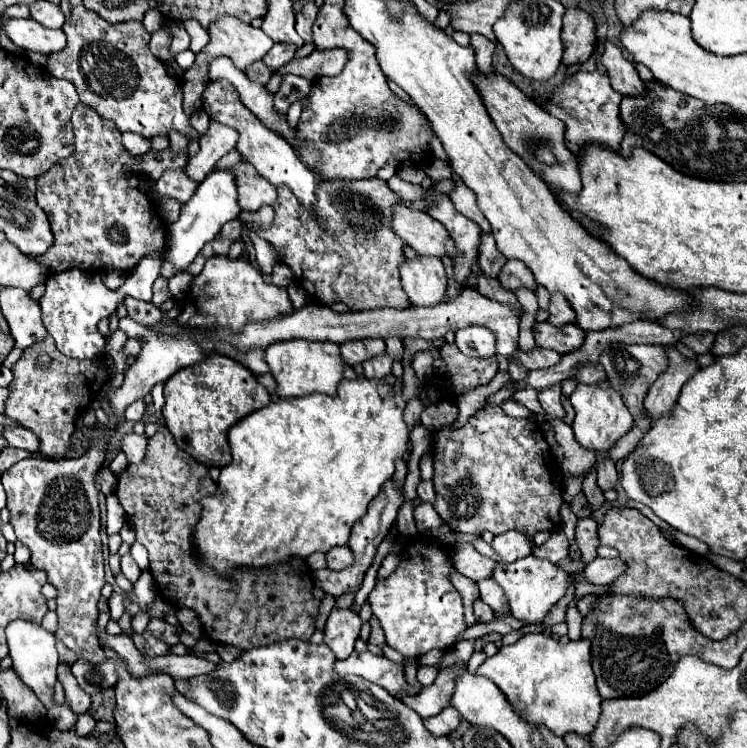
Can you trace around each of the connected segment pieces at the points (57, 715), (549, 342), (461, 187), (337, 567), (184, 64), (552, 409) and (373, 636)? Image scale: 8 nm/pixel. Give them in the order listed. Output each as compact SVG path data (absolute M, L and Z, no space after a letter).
M12 621L6 627L6 637L8 637L8 647L10 647L10 657L12 657L12 667L20 675L20 679L38 695L38 699L44 703L48 711L48 719L56 723L58 731L68 731L74 727L78 721L78 715L68 707L68 703L56 703L54 701L54 683L56 683L56 667L58 667L58 651L56 651L56 637L46 631L38 623L28 623L28 621Z
M548 321L536 323L532 327L532 333L538 347L554 349L560 355L578 349L584 343L584 335L586 335L578 325L564 325L562 331L562 327L552 327Z
M461 180L454 181L454 183L454 188L450 191L450 199L452 199L454 207L456 207L462 215L466 215L466 217L470 217L472 221L476 221L476 223L480 225L482 233L490 231L490 223L488 223L488 219L482 215L482 211L478 209L474 191L468 189Z
M342 545L342 547L334 547L332 551L326 553L326 561L328 561L328 569L334 569L334 571L342 571L344 567L350 567L352 565L352 551L348 545Z
M186 49L186 51L178 53L174 59L176 59L176 63L180 65L180 69L182 69L182 71L188 71L188 69L194 65L196 53L194 53L194 51L190 51L190 49Z
M556 383L552 387L542 389L538 393L538 401L546 409L548 415L562 419L564 417L564 409L562 409L562 403L560 403L560 395L562 395L562 383Z
M373 615L369 621L369 624L371 626L371 633L370 633L369 642L373 645L376 645L376 646L380 646L380 645L384 644L386 642L384 631L381 628L377 617L375 617Z

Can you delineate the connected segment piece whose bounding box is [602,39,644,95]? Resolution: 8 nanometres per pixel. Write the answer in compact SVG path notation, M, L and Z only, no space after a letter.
M604 41L602 63L610 75L612 87L622 95L640 95L644 91L644 81L640 79L634 65L624 57L624 49L612 41Z

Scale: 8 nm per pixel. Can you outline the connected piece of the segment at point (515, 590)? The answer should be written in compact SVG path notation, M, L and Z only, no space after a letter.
M528 555L508 565L496 565L492 577L506 591L512 615L524 623L540 623L546 617L546 613L566 595L568 589L568 573L560 569L556 563L548 559L538 559L534 555Z

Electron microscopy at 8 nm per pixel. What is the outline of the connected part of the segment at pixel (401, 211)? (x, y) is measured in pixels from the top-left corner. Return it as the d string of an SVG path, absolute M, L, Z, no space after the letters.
M394 205L390 225L392 231L420 255L454 255L454 245L448 237L446 227L440 221L432 219L426 211Z

